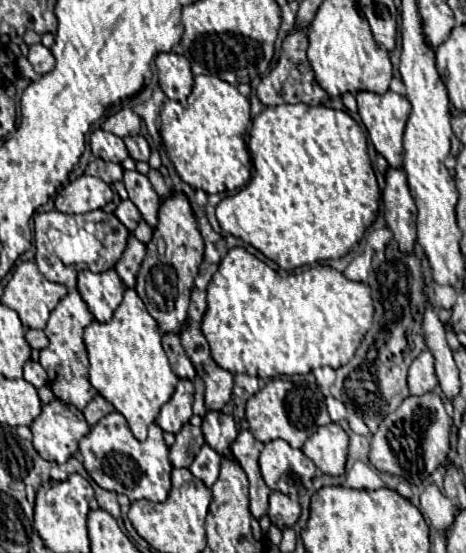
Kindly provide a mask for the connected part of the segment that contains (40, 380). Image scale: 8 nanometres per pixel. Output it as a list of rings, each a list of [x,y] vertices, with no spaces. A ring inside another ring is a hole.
[[[27,361],[23,367],[23,377],[33,385],[33,387],[43,387],[47,383],[47,373],[37,361]]]

